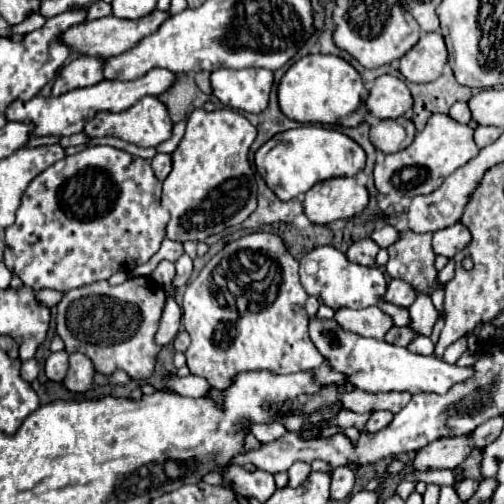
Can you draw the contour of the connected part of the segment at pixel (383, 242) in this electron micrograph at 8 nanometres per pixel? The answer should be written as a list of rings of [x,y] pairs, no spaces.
[[[381,224],[381,226],[377,226],[377,228],[373,230],[373,234],[371,234],[371,238],[373,238],[381,248],[391,246],[399,236],[401,236],[401,232],[399,232],[395,226],[391,226],[391,224]]]

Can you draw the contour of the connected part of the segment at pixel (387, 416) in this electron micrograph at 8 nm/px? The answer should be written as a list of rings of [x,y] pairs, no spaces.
[[[379,410],[379,412],[373,412],[373,416],[369,418],[369,422],[367,422],[365,430],[367,430],[367,432],[379,432],[379,430],[387,428],[391,420],[393,420],[393,412],[389,412],[389,410]]]

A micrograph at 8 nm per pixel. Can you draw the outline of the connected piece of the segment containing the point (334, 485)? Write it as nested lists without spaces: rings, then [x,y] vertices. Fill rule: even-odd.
[[[347,466],[335,468],[335,472],[331,474],[331,498],[333,500],[347,498],[353,490],[353,484],[355,484],[355,474]]]

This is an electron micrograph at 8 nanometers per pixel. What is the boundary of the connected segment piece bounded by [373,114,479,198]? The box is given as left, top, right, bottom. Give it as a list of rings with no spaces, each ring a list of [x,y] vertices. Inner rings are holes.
[[[435,114],[435,118],[429,118],[425,130],[415,136],[415,140],[411,142],[411,146],[407,146],[401,152],[387,154],[383,158],[383,162],[377,162],[375,164],[375,170],[373,170],[375,186],[377,186],[377,190],[381,194],[389,194],[395,188],[393,178],[403,168],[413,168],[417,172],[411,178],[411,190],[403,192],[403,196],[413,198],[417,194],[429,194],[429,192],[437,190],[451,172],[455,172],[459,166],[463,166],[471,158],[475,158],[477,152],[479,152],[479,148],[473,142],[473,130],[469,126],[451,120],[447,114]]]

